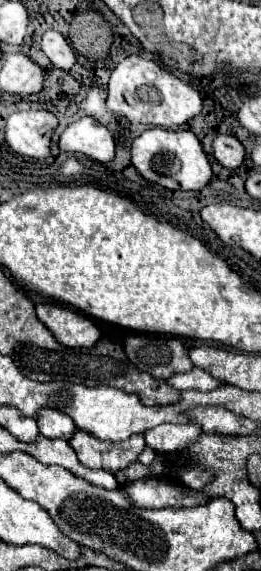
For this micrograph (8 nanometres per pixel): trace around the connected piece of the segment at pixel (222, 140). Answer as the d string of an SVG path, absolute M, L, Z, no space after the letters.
M223 134L213 140L213 154L219 160L219 164L233 170L241 166L245 158L245 148L233 134Z

